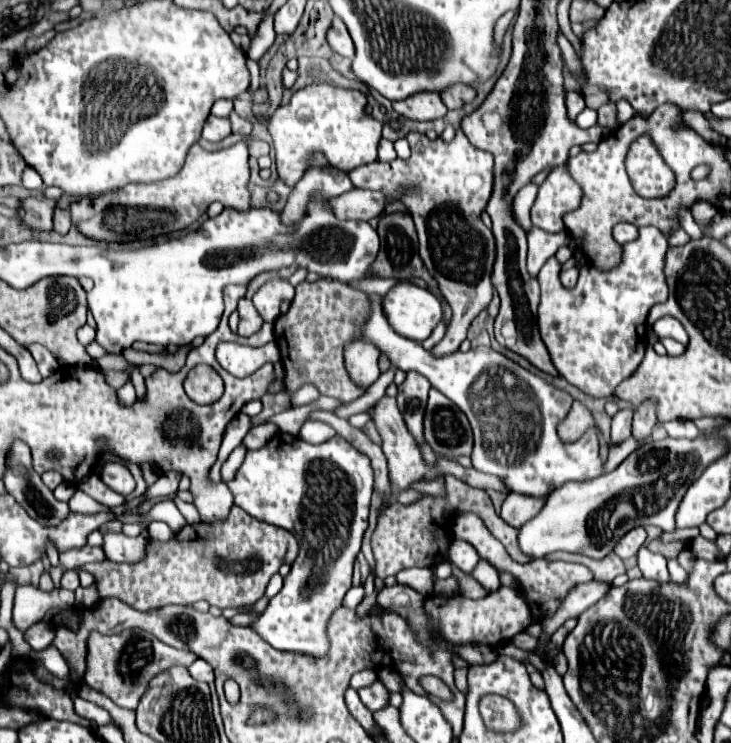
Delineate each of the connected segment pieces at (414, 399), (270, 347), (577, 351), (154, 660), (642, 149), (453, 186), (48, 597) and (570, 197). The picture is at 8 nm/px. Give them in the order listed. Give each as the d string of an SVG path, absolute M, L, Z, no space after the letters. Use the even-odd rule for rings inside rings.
M410 371L406 381L398 387L396 399L398 399L398 409L402 411L402 417L406 419L406 427L410 435L414 435L414 439L418 439L418 447L422 447L422 457L430 463L430 467L434 467L434 459L438 459L438 455L424 441L424 435L422 435L422 415L424 415L426 401L428 401L426 377Z
M270 341L264 347L220 343L216 349L216 359L230 374L244 378L254 373L264 363L278 363L280 351L274 341Z
M642 227L640 237L632 243L624 245L624 257L622 263L604 273L594 269L592 265L586 265L580 269L580 277L574 289L562 287L558 275L560 275L560 263L556 257L550 257L540 273L538 283L542 289L540 309L538 309L538 325L540 335L550 351L552 363L558 369L558 373L574 387L584 391L592 397L612 397L614 389L630 377L638 365L642 363L644 351L646 351L646 317L652 305L662 303L668 299L668 285L664 279L664 255L668 249L666 237L656 227Z
M126 629L110 637L94 631L88 639L88 671L84 675L84 683L110 697L118 707L136 709L140 697L144 695L154 675L160 675L162 671L168 671L170 667L176 665L190 667L194 659L198 657L192 651L180 651L170 645L164 645L154 635L138 629Z
M650 135L632 142L626 155L626 173L634 191L642 197L666 197L676 185L674 171L666 165Z
M456 129L450 143L442 143L440 139L430 141L426 135L414 131L406 135L406 141L410 143L412 151L410 159L394 159L390 163L374 161L354 169L348 175L358 189L382 191L384 195L400 199L414 217L420 237L420 257L452 307L452 319L446 335L432 349L432 353L450 355L458 351L460 343L466 339L472 319L484 307L488 307L494 293L490 277L496 245L492 231L480 219L480 213L486 209L492 195L494 157L488 151L478 151L466 139L462 129ZM402 187L418 187L418 195L400 195Z
M22 585L16 589L14 597L14 625L20 631L26 631L30 625L44 619L52 609L70 609L74 605L74 593L66 589L42 591L40 587Z
M566 165L552 169L546 181L538 189L538 197L532 205L534 227L550 233L564 231L564 213L580 205L582 191L578 183L570 177Z

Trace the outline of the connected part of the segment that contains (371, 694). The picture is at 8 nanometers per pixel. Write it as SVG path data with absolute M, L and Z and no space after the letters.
M378 677L372 685L362 687L362 691L358 691L358 695L360 695L362 703L364 703L372 713L388 705L388 689L386 689L384 683L380 681L380 677Z

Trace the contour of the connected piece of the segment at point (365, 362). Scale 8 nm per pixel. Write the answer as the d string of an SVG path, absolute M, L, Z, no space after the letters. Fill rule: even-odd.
M352 341L344 348L344 360L346 369L358 387L366 389L372 385L380 371L378 371L378 347L366 341Z

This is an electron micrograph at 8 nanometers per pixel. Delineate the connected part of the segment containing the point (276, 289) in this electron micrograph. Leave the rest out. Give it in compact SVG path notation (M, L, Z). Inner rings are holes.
M272 277L252 297L254 307L258 309L264 322L269 323L274 323L280 315L280 303L284 299L294 299L294 287L284 277Z

